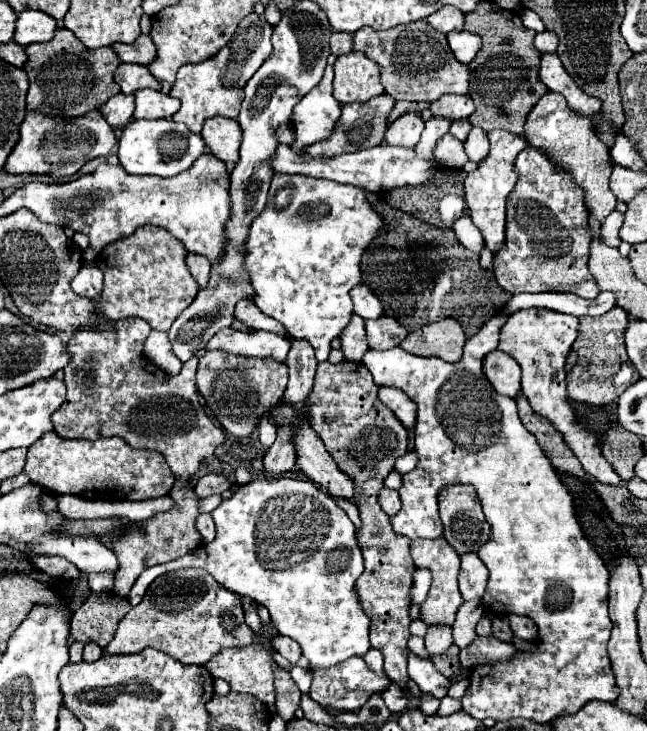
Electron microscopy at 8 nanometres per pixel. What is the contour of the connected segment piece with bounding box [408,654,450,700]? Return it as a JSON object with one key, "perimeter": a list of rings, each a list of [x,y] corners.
{"perimeter":[[[410,654],[410,658],[408,658],[408,674],[418,684],[418,688],[422,692],[432,694],[438,700],[442,700],[448,694],[448,688],[450,688],[448,678],[442,676],[434,668],[434,664],[430,660],[424,660],[424,658],[418,658],[418,656]]]}

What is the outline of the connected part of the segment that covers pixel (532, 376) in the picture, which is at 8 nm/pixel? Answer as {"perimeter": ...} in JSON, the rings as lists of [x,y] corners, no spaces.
{"perimeter":[[[538,308],[518,310],[502,326],[498,350],[516,358],[516,362],[522,366],[522,394],[528,398],[532,410],[544,416],[546,420],[550,420],[552,426],[562,434],[566,446],[574,452],[574,456],[580,460],[584,470],[594,476],[598,482],[616,486],[622,482],[620,476],[614,472],[610,462],[602,456],[598,438],[590,430],[586,430],[586,426],[576,422],[576,412],[566,398],[564,362],[576,336],[578,336],[578,318],[570,314],[560,314],[554,310],[538,310]]]}

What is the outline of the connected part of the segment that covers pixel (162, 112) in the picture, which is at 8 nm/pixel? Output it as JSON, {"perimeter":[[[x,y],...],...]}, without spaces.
{"perimeter":[[[150,88],[138,90],[134,96],[136,96],[134,118],[142,118],[142,120],[172,118],[180,108],[180,102],[176,98],[166,96],[162,92],[154,92]]]}

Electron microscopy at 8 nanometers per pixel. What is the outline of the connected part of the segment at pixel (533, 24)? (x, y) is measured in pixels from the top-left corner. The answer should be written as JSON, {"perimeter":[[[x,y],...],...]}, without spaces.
{"perimeter":[[[524,10],[524,12],[522,12],[522,22],[524,22],[530,30],[534,30],[534,32],[542,32],[542,30],[544,30],[542,20],[540,20],[532,10]]]}

